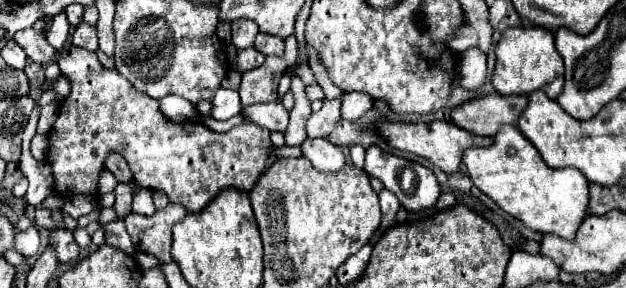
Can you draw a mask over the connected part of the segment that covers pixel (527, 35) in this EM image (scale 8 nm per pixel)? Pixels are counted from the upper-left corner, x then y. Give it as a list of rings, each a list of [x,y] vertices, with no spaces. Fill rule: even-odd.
[[[508,27],[496,45],[496,67],[492,85],[500,95],[528,95],[542,89],[556,99],[564,87],[564,63],[554,47],[554,33],[544,27]]]

